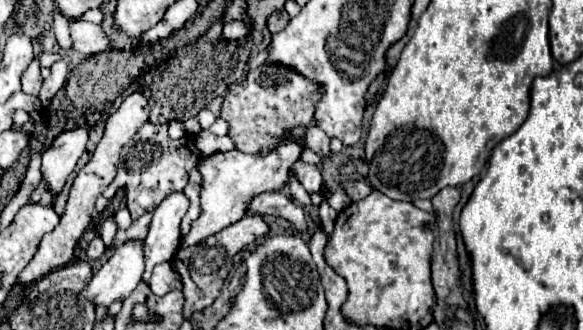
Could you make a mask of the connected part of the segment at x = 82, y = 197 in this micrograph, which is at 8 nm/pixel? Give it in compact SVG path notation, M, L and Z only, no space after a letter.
M143 92L129 94L121 102L119 110L109 116L109 120L105 124L105 136L103 136L103 140L97 144L97 148L93 152L93 158L81 168L81 172L77 174L77 178L73 182L73 188L71 188L69 200L67 200L67 210L61 216L61 222L57 224L57 228L53 232L49 232L49 234L43 236L37 254L33 256L33 260L29 262L29 266L21 272L19 280L23 284L35 282L37 278L41 278L47 272L51 272L51 270L67 264L73 258L75 244L81 238L81 234L85 232L85 228L89 226L89 222L91 222L91 212L89 210L95 210L95 200L103 194L103 190L111 184L111 180L117 174L117 164L119 164L119 152L121 152L121 148L133 138L133 132L137 132L137 128L141 128L147 120L149 120L149 102L143 96Z

